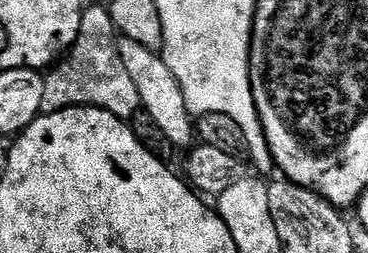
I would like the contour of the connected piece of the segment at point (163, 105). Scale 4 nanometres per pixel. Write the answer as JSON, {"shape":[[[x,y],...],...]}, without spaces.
{"shape":[[[122,38],[117,48],[119,57],[123,57],[123,65],[127,68],[127,74],[131,77],[135,89],[139,89],[143,110],[151,113],[153,120],[159,124],[159,129],[167,133],[167,141],[171,141],[174,148],[192,148],[195,143],[195,119],[189,114],[187,103],[183,101],[183,91],[179,89],[179,83],[175,81],[175,73],[167,69],[165,60],[158,52],[143,49],[143,45],[138,45],[135,41]]]}

